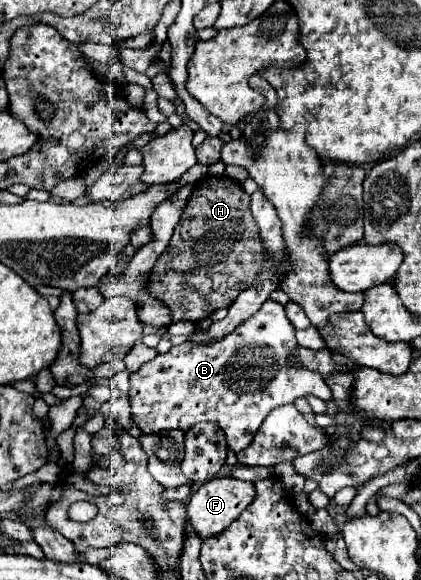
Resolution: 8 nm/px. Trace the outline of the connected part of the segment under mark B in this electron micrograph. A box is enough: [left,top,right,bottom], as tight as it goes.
[130,300,332,452]

